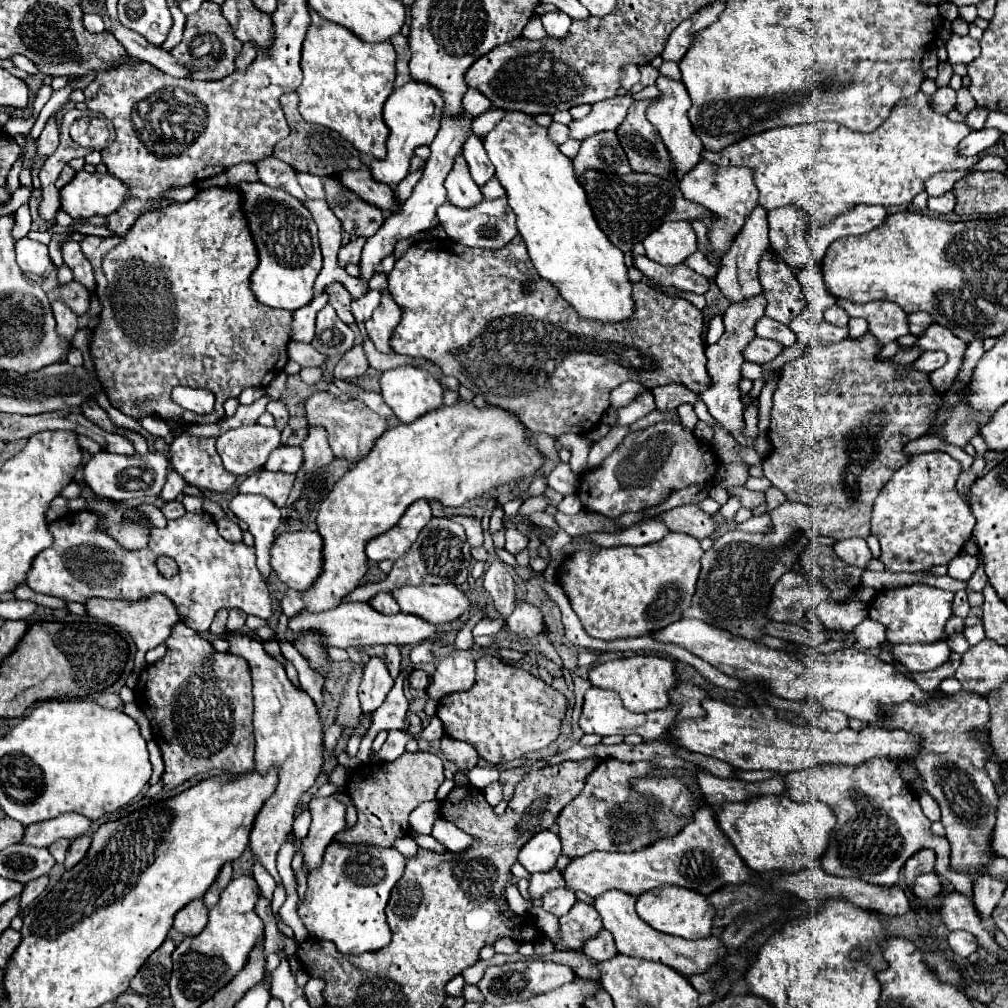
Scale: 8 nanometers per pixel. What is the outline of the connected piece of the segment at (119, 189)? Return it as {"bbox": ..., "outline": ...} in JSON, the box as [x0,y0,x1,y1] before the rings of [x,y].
{"bbox":[61,172,129,218],"outline":[[[77,172],[75,178],[61,190],[61,208],[71,218],[109,216],[129,200],[129,188],[117,178],[99,172]]]}

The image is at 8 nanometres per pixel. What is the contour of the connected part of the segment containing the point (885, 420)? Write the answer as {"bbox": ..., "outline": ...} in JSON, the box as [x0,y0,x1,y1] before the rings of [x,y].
{"bbox":[763,332,939,540],"outline":[[[867,332],[859,342],[847,338],[831,346],[809,348],[803,356],[781,368],[781,378],[773,394],[771,430],[767,434],[773,450],[763,462],[763,472],[791,502],[803,502],[813,510],[813,516],[821,522],[819,536],[841,540],[853,536],[867,538],[871,534],[871,508],[877,494],[893,472],[907,462],[903,446],[927,432],[931,414],[939,406],[937,392],[931,388],[925,372],[911,372],[905,366],[893,368],[883,360],[877,360],[875,366],[879,348],[881,344],[875,336]]]}

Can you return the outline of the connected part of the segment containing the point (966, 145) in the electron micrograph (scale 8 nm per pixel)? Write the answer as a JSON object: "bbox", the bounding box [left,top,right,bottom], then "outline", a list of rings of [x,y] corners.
{"bbox":[959,128,1001,156],"outline":[[[983,128],[977,132],[971,132],[969,136],[965,136],[959,144],[959,154],[961,156],[973,156],[989,146],[995,144],[995,140],[1001,136],[1001,130],[997,128]]]}

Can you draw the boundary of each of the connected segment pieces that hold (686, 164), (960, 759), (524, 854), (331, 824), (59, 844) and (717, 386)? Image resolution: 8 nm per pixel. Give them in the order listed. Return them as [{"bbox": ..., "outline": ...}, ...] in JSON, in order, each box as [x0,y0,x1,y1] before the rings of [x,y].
[{"bbox":[647,76,703,174],"outline":[[[659,76],[655,80],[655,86],[657,90],[661,92],[657,98],[651,100],[649,108],[647,108],[647,120],[659,130],[671,158],[673,158],[673,166],[675,166],[675,172],[677,174],[685,174],[689,172],[701,158],[701,152],[703,152],[703,144],[701,140],[695,136],[693,128],[691,128],[691,122],[687,118],[687,110],[691,106],[691,100],[689,100],[689,94],[685,90],[685,86],[677,80],[671,80],[667,76]]]},{"bbox":[883,690,999,882],"outline":[[[967,690],[945,696],[929,706],[901,704],[891,708],[883,718],[885,728],[903,728],[923,738],[923,750],[915,760],[915,766],[925,780],[925,790],[941,806],[941,824],[947,830],[947,840],[951,844],[949,866],[951,870],[969,876],[973,882],[985,876],[979,872],[979,868],[989,866],[995,860],[995,852],[991,852],[991,832],[997,820],[999,796],[995,792],[995,784],[987,780],[985,746],[979,744],[979,740],[971,740],[971,732],[977,728],[985,732],[987,724],[987,700]]]},{"bbox":[519,830,561,874],"outline":[[[543,830],[525,844],[525,848],[519,852],[519,862],[529,874],[549,872],[555,868],[559,854],[561,854],[559,836],[551,830]]]},{"bbox":[301,796,345,872],"outline":[[[329,796],[311,800],[309,808],[313,822],[309,834],[301,840],[301,854],[307,872],[313,872],[323,862],[323,852],[331,844],[335,834],[345,830],[345,806]]]},{"bbox":[49,840,71,864],"outline":[[[57,840],[55,844],[51,844],[49,846],[49,852],[53,854],[53,858],[57,860],[57,864],[63,864],[63,860],[65,860],[65,852],[69,850],[69,844],[71,844],[71,840]]]},{"bbox":[701,294,765,444],"outline":[[[759,294],[751,300],[739,302],[739,304],[731,304],[727,308],[727,312],[723,314],[723,324],[725,324],[725,332],[723,336],[713,344],[707,346],[707,372],[711,376],[711,386],[701,394],[701,400],[707,404],[709,414],[731,434],[735,436],[735,440],[739,444],[743,444],[745,436],[741,432],[737,432],[737,428],[733,428],[733,422],[743,422],[743,410],[745,406],[741,404],[741,392],[739,392],[739,382],[741,382],[741,364],[743,364],[743,348],[753,340],[755,336],[755,322],[763,316],[765,310],[765,298]]]}]

